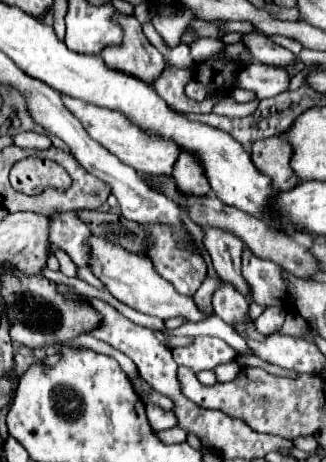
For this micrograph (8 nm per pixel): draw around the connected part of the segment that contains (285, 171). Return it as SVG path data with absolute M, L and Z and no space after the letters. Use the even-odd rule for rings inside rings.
M274 136L274 138L254 142L250 156L252 156L252 162L260 168L260 172L272 178L272 184L276 190L284 192L298 186L300 178L290 166L292 144L288 142L286 136Z

